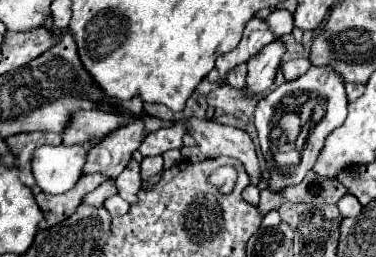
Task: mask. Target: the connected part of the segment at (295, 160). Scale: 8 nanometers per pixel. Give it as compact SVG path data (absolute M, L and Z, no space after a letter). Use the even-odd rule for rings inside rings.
M311 65L309 71L293 81L287 81L285 85L279 85L275 91L265 95L255 109L255 129L259 137L259 149L265 157L265 163L269 165L269 191L281 193L285 187L297 185L305 179L307 171L317 161L317 155L321 153L327 135L341 127L347 117L347 97L343 89L343 79L331 65ZM295 113L301 119L301 131L295 139L291 139L285 129L279 125L279 121ZM311 123L309 129L303 129L303 125ZM295 155L295 157L291 157ZM299 155L299 157L297 157Z

